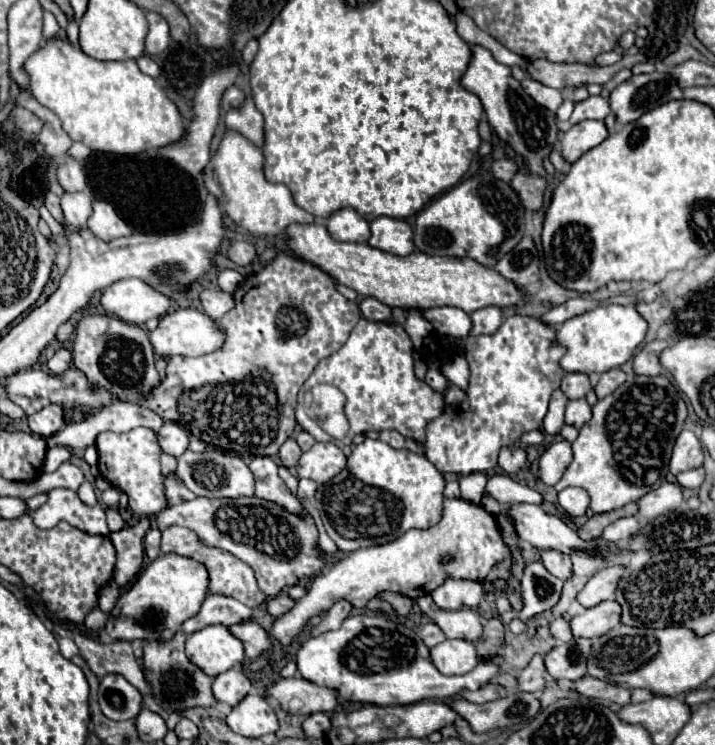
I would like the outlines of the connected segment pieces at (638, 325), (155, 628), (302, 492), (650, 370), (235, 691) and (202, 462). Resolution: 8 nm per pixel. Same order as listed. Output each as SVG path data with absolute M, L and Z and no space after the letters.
M599 306L559 326L557 342L567 348L567 354L561 358L561 366L567 372L607 372L631 360L637 346L645 340L645 334L647 320L635 310L635 306Z
M161 554L159 558L149 562L145 566L145 570L141 570L141 574L137 576L137 582L133 582L133 586L129 586L127 590L123 590L119 594L113 610L107 612L107 624L105 624L103 632L109 634L113 640L127 640L127 642L171 640L175 636L175 632L181 628L181 624L199 612L199 606L205 596L207 596L207 570L203 564L199 564L191 558L177 556L177 554Z
M299 478L299 490L297 490L299 498L313 498L315 490L317 490L317 484L315 484L313 480L307 480L307 478Z
M653 340L653 342L645 344L645 348L633 360L635 374L645 374L645 376L663 374L663 366L661 366L659 356L669 346L671 346L671 342L667 342L667 340Z
M231 668L227 672L221 672L219 676L215 676L215 682L213 682L215 698L231 706L241 702L249 690L251 690L251 682L241 668Z
M207 448L205 452L191 452L187 450L183 458L177 460L177 478L195 494L205 498L239 498L239 496L253 496L253 474L249 466L231 454L223 454L217 448Z

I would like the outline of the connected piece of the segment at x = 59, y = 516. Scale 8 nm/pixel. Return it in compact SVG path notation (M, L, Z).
M55 488L49 492L47 502L33 514L33 522L39 528L53 528L61 520L69 522L71 526L87 532L87 534L101 534L107 536L107 520L105 520L105 508L101 506L85 506L77 492L67 488Z

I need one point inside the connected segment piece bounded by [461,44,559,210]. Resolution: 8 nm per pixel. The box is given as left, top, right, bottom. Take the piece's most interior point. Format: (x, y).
(532, 132)

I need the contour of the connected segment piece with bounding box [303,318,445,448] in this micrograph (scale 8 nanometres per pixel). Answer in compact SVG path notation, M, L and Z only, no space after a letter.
M361 318L357 326L351 330L349 340L329 358L321 360L311 378L305 382L303 392L315 384L327 382L337 386L349 400L349 432L345 442L337 446L349 446L353 436L359 432L381 432L381 430L397 430L405 438L415 440L419 446L425 442L425 428L437 416L443 414L445 394L433 390L425 380L419 380L413 372L411 358L413 344L407 332L399 324L371 322Z

